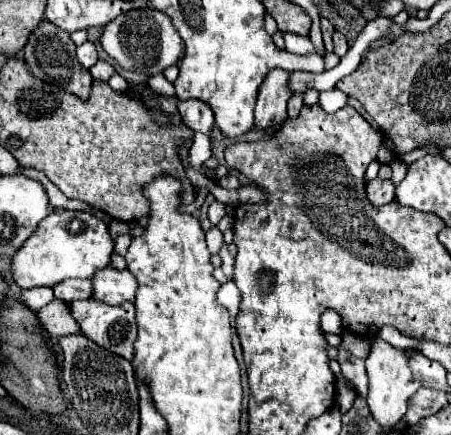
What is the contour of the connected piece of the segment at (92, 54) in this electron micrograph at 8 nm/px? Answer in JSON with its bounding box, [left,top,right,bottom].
[77,42,97,68]

